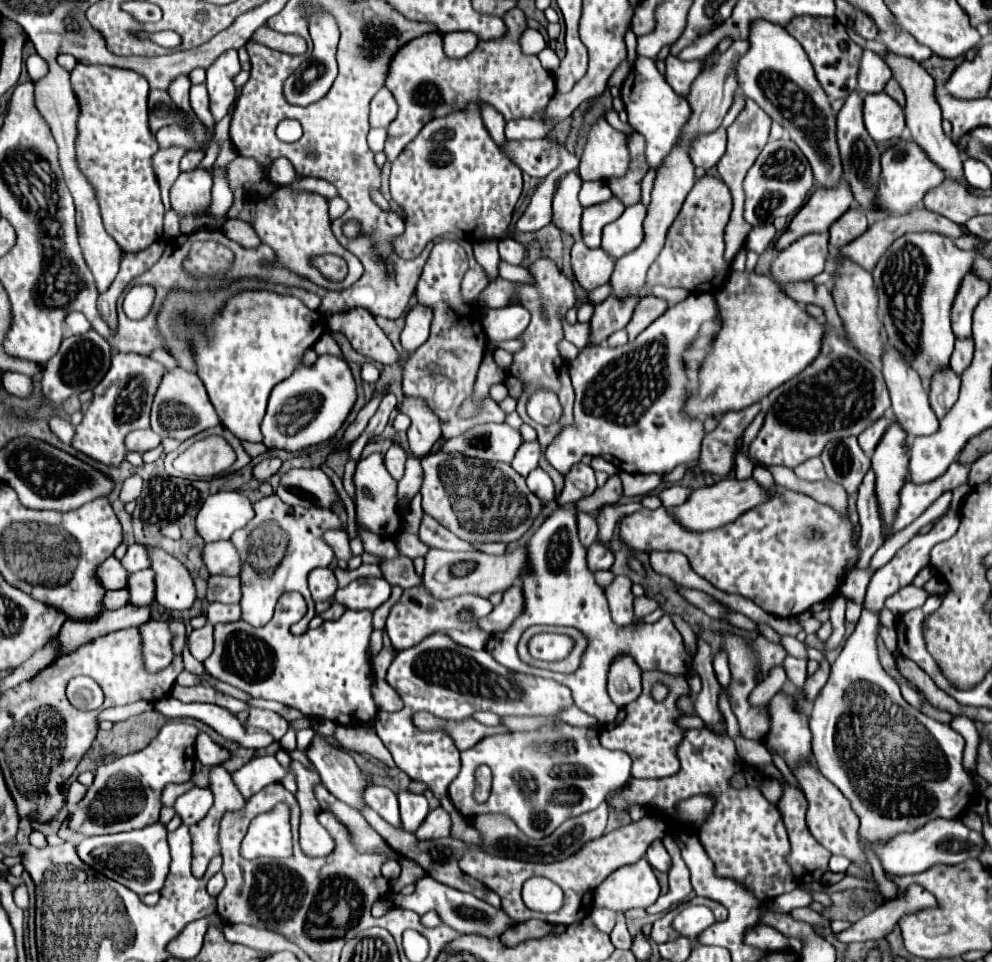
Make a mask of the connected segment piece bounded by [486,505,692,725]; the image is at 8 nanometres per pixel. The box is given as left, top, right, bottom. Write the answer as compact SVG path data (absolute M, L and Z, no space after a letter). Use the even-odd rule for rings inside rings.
M566 505L558 507L544 523L542 527L532 535L528 543L528 569L522 575L522 585L524 585L524 599L526 599L526 609L524 613L514 621L514 625L504 631L496 633L490 637L486 651L506 669L516 671L516 673L526 673L526 675L538 675L546 679L554 679L562 685L566 685L572 691L574 705L582 709L584 713L596 717L602 725L612 723L618 715L618 707L610 703L610 697L606 693L606 673L614 657L622 653L630 653L638 667L642 671L646 669L660 669L666 673L688 673L692 669L692 659L684 651L682 635L674 627L672 619L664 615L656 623L642 625L642 627L616 627L610 619L610 611L606 605L604 591L596 585L592 571L588 569L586 563L586 547L578 539L578 523L576 523L576 507ZM544 623L544 625L568 625L576 627L588 637L588 649L582 657L582 665L570 673L552 673L544 669L530 667L518 659L516 645L520 635L524 633L526 627Z

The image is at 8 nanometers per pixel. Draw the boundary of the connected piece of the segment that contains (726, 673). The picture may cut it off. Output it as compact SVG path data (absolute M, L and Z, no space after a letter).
M716 655L714 657L714 671L716 671L718 683L726 689L730 685L732 677L730 677L730 669L728 669L728 659L724 655Z

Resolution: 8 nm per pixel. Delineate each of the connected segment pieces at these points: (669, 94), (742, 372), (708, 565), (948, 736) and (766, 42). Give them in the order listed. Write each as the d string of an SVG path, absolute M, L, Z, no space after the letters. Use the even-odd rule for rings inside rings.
M638 57L634 67L630 69L628 79L622 85L622 101L626 105L628 123L634 131L644 135L646 139L646 161L652 169L658 169L664 165L664 157L672 153L672 149L682 139L682 129L690 119L690 103L684 97L678 97L674 89L666 83L666 79L660 75L652 59Z
M732 271L724 287L718 293L714 293L714 297L720 307L722 329L716 333L712 351L700 367L698 395L692 395L686 401L686 411L694 417L698 417L700 413L722 415L722 411L744 409L768 397L776 387L794 379L818 357L818 353L822 351L822 337L826 335L826 329L830 329L830 325L818 323L804 307L800 307L792 297L788 297L772 277L764 277L758 273Z
M784 491L778 497L770 499L768 503L746 511L734 523L728 523L712 531L702 531L702 533L688 531L686 527L682 527L668 513L666 507L658 507L654 511L640 509L622 519L620 535L630 549L640 549L640 551L672 549L672 551L684 553L690 561L690 567L700 577L710 581L716 589L726 593L740 593L752 599L756 605L760 605L766 613L776 617L786 617L786 619L802 615L814 603L822 603L836 597L848 565L856 565L860 557L860 547L858 543L854 543L854 523L850 521L850 515L848 513L842 515L830 505L818 503L816 499L796 491Z
M862 609L858 625L832 663L830 677L818 693L810 713L812 755L818 761L818 769L850 801L854 813L860 817L860 837L870 843L884 843L898 833L920 829L932 817L962 817L972 807L976 795L974 789L970 791L970 787L976 787L974 777L966 773L962 765L964 737L950 725L908 705L896 681L882 669L876 645L880 625L878 611Z
M754 19L750 23L750 49L738 61L738 83L746 97L754 99L772 121L780 123L790 139L802 149L812 165L814 179L822 187L834 187L842 177L840 153L836 147L836 117L826 99L824 89L818 85L816 73L798 41L786 33L784 27Z

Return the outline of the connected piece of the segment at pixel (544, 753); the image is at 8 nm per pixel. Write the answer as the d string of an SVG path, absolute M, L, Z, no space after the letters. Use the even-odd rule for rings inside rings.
M556 723L530 733L508 733L484 737L474 749L462 751L462 769L448 795L464 817L480 813L504 813L530 839L548 837L566 819L596 809L608 791L622 787L632 775L628 753L610 751L600 745L596 731ZM480 765L492 769L492 793L486 803L474 801L474 771Z

